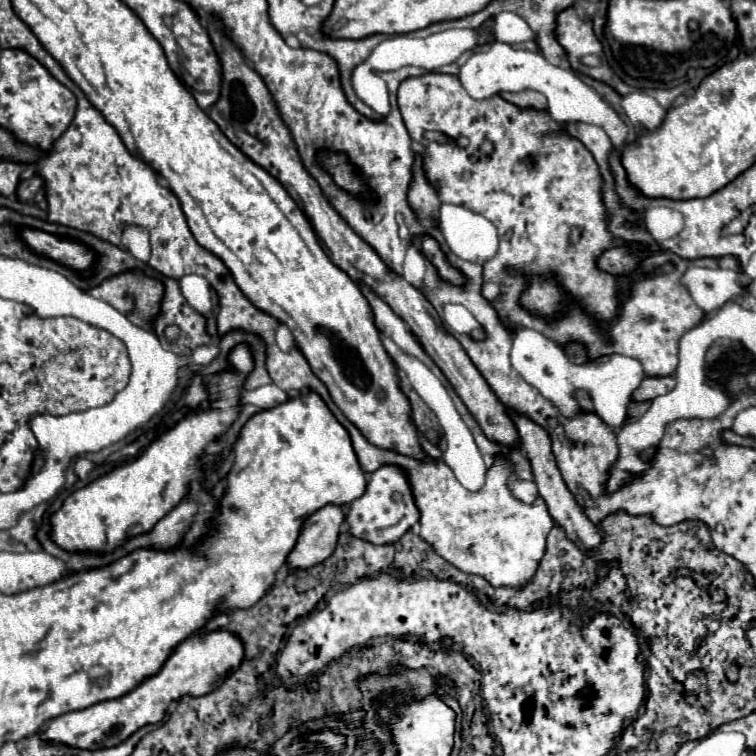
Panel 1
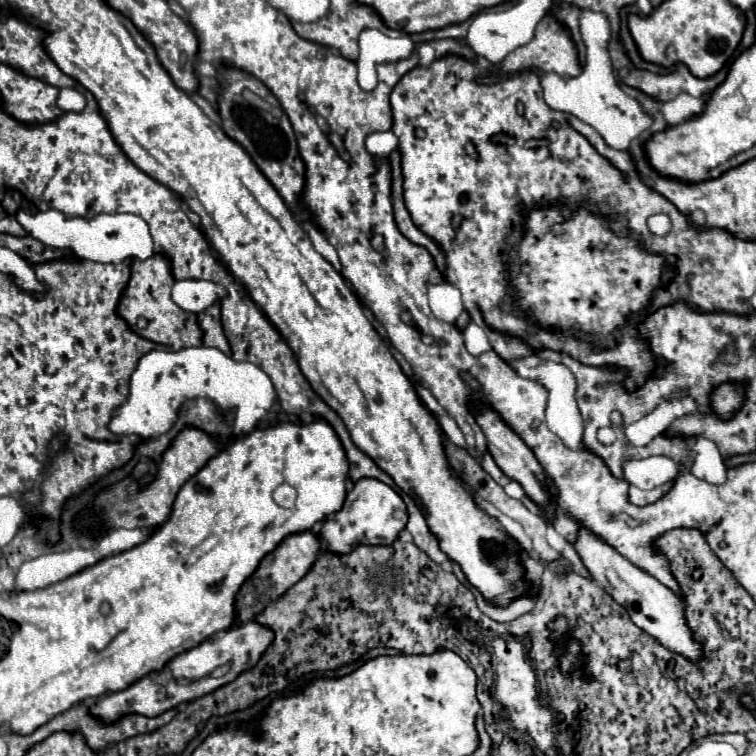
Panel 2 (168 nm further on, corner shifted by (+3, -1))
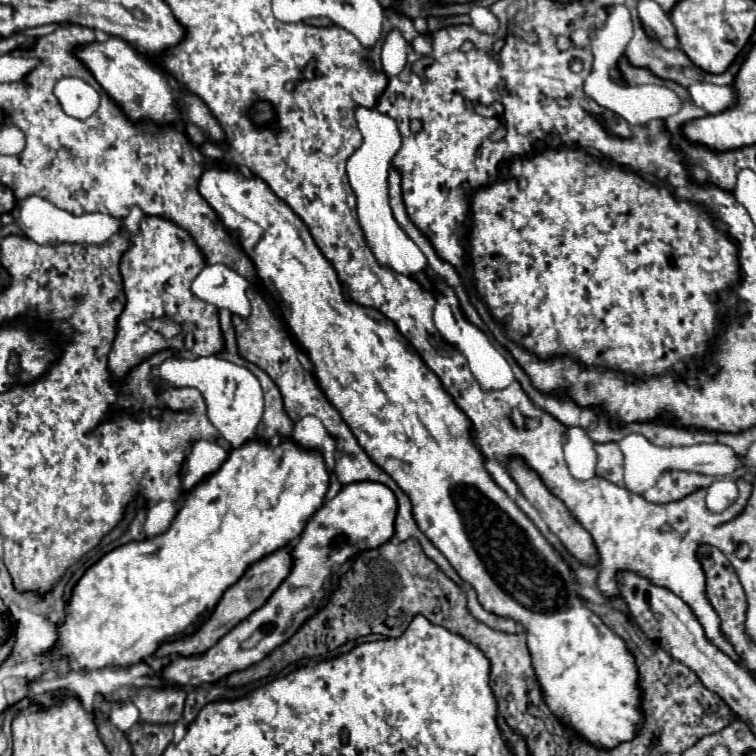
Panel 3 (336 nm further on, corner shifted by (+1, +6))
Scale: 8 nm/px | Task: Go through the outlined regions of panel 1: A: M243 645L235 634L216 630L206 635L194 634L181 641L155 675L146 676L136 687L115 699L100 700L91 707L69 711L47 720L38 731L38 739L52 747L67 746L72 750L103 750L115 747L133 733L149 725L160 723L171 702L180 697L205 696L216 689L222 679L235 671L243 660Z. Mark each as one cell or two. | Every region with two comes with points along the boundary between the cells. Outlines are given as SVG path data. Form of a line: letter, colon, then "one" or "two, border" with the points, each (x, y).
A: one

